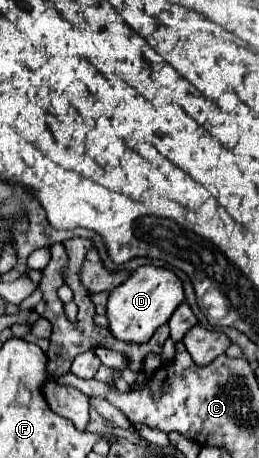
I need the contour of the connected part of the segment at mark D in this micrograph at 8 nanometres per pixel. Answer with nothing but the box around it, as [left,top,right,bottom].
[108,265,184,343]

